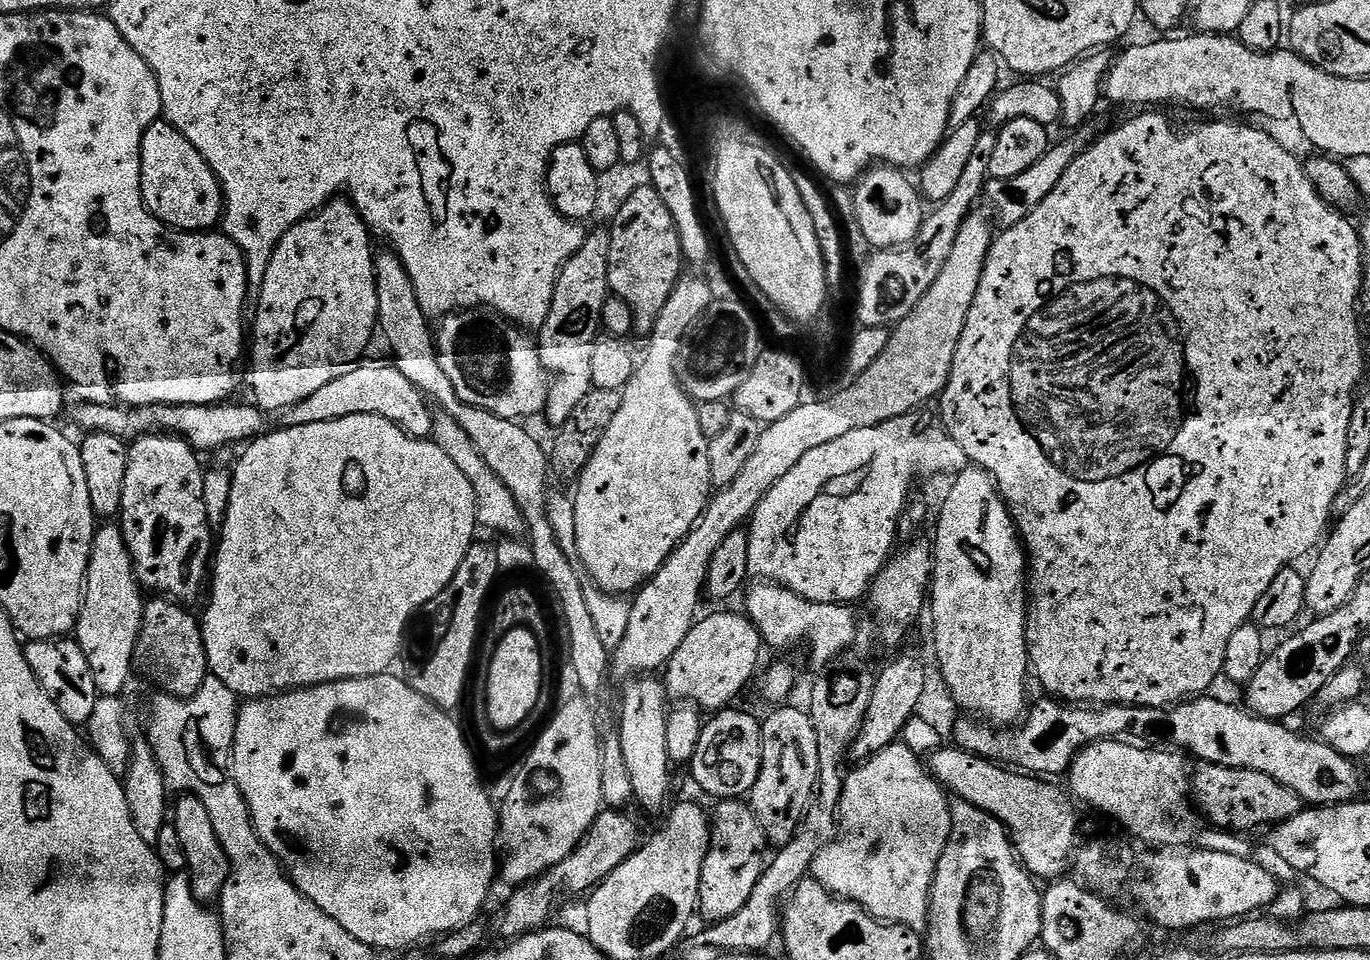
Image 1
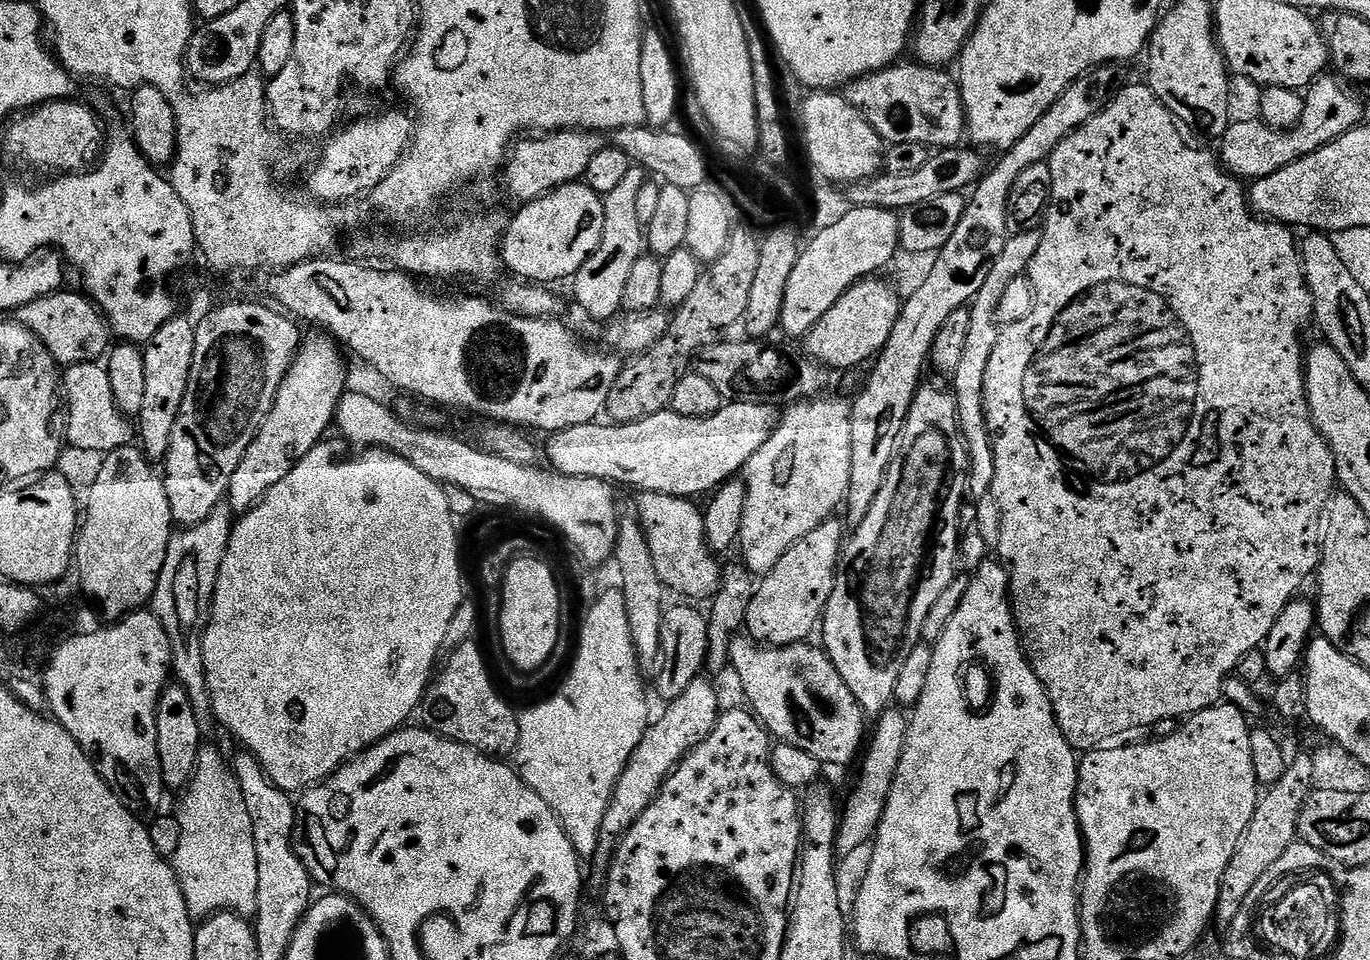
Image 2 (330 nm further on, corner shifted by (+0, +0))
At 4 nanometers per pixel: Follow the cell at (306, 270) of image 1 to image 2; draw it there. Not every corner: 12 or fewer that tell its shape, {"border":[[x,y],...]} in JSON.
{"border":[[331,335],[301,343],[226,503],[256,507],[325,439],[349,387]]}

